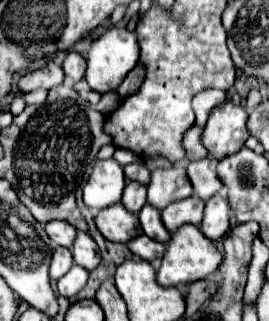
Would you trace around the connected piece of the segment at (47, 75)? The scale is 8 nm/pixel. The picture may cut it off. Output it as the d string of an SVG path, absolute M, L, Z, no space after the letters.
M49 62L38 70L28 70L23 73L19 78L18 86L22 92L31 92L41 88L50 90L62 84L64 77L62 67Z

